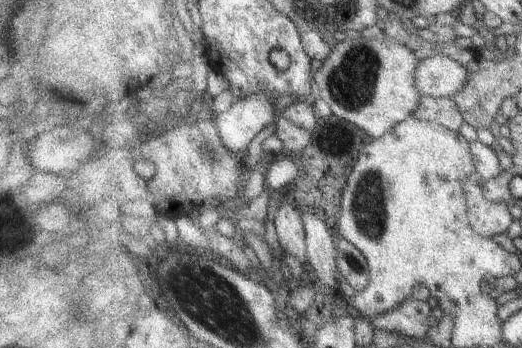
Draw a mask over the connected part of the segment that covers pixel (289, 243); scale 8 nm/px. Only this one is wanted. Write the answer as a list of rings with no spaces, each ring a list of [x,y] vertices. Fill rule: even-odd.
[[[281,204],[274,222],[278,240],[285,252],[308,264],[308,234],[299,204]]]

